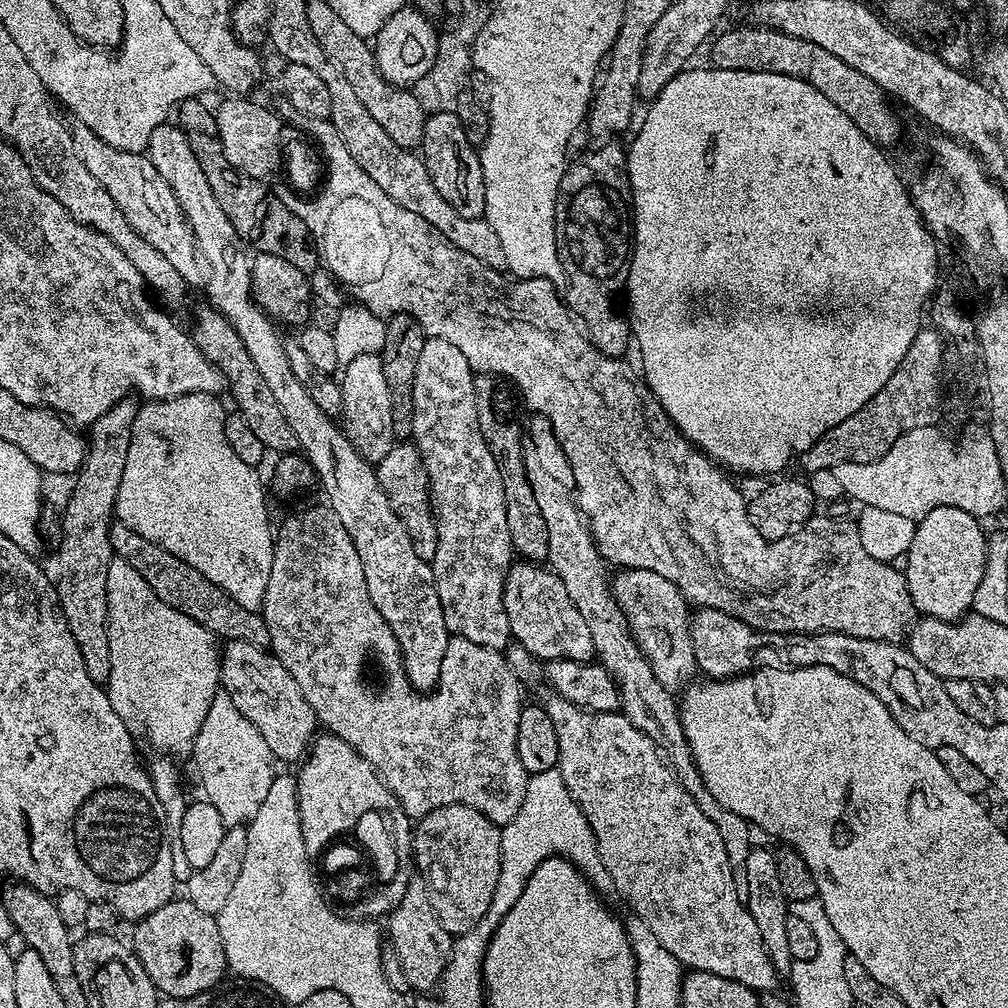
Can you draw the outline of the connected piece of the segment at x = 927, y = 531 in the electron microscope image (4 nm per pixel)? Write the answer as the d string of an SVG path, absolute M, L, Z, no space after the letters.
M942 506L930 510L930 514L926 514L915 525L906 557L908 565L903 565L902 571L910 590L912 607L921 617L933 616L939 620L955 622L971 609L974 590L978 590L978 582L982 582L982 570L986 566L988 541L985 529L980 529L980 524L981 521L966 514L966 510Z

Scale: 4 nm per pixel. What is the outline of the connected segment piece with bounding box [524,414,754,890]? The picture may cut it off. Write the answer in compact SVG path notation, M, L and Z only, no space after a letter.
M539 414L531 418L533 420L529 422L528 428L526 424L524 465L530 478L530 486L534 490L534 498L538 501L538 510L542 510L542 518L546 518L547 563L556 576L562 578L562 586L566 586L570 599L574 601L574 606L578 606L582 618L586 618L586 626L590 626L590 638L594 638L599 663L604 665L616 684L620 685L620 708L624 717L655 742L656 747L671 764L672 771L682 782L684 789L690 794L690 798L694 798L694 802L702 806L702 814L706 814L706 818L710 818L710 822L718 826L718 834L722 834L722 846L726 846L726 854L736 876L736 887L744 890L747 886L746 858L754 847L753 829L747 820L722 807L718 798L714 798L714 794L706 790L680 721L677 697L666 691L662 682L658 682L658 678L654 676L650 662L642 654L626 622L626 614L622 614L618 602L612 597L609 565L600 555L589 521L574 499L572 467L554 434L552 423L548 421L547 416Z

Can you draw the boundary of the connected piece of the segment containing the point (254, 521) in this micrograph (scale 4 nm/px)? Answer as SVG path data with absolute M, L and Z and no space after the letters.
M199 392L169 400L153 400L141 407L140 413L134 418L130 451L126 453L126 470L122 470L122 486L118 486L118 498L114 512L118 520L130 530L137 531L142 538L149 539L162 549L168 550L174 558L180 558L190 567L194 567L226 594L230 594L230 597L234 598L239 605L246 606L254 613L259 613L264 606L266 582L270 582L274 562L274 528L268 525L268 504L264 501L264 488L260 485L259 475L261 473L257 469L246 466L246 462L242 462L242 458L234 454L230 442L226 442L226 430L224 429L226 411L224 412L223 406L216 400L219 399L211 392Z

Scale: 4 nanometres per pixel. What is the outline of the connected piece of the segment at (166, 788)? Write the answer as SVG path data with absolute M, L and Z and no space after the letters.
M113 558L106 574L106 594L108 595L108 641L110 642L110 678L106 691L114 714L126 722L133 737L141 738L162 755L150 767L152 785L158 794L158 802L164 807L164 819L167 827L178 830L182 826L182 814L186 807L184 788L180 785L180 772L168 756L192 756L192 747L196 745L198 730L206 722L210 711L210 702L214 694L221 691L220 664L222 652L217 637L200 625L194 618L179 613L154 594L138 570L120 559Z

